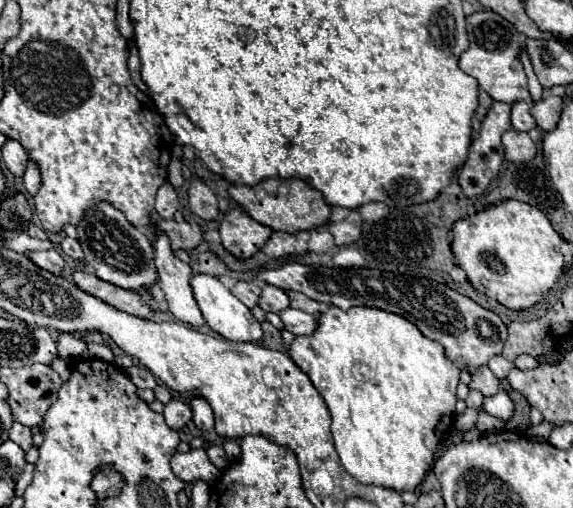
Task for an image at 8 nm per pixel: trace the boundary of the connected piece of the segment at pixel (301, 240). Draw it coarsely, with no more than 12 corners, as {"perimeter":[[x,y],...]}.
{"perimeter":[[272,232],[262,252],[268,258],[302,254],[310,232]]}

